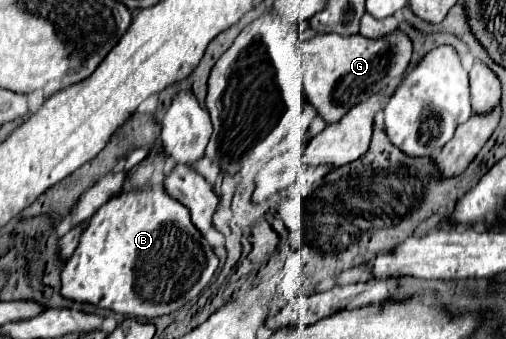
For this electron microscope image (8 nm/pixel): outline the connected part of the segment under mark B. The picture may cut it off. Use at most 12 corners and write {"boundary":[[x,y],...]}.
{"boundary":[[162,185],[118,193],[62,269],[66,299],[152,319],[218,255]]}

